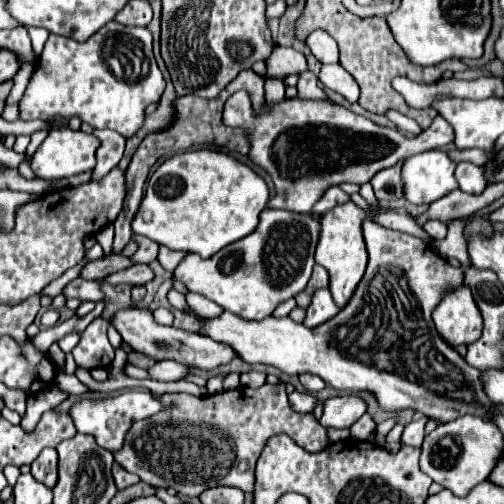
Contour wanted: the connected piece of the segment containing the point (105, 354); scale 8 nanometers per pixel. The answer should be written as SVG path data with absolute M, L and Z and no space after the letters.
M97 316L81 334L79 344L73 348L73 358L79 366L91 370L91 368L105 368L113 362L115 350L109 344L107 332L103 328L103 316Z

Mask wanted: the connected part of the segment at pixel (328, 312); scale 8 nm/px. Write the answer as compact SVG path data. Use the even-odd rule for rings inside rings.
M319 288L319 290L315 290L315 294L311 298L311 304L307 308L307 316L305 316L303 324L307 328L315 328L315 326L335 318L337 314L339 314L339 308L333 304L333 298L329 296L329 290Z

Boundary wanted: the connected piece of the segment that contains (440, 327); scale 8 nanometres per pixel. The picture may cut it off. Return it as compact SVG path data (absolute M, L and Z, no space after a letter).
M459 284L457 288L447 288L433 310L433 322L437 332L453 346L475 342L481 336L483 318L469 286Z

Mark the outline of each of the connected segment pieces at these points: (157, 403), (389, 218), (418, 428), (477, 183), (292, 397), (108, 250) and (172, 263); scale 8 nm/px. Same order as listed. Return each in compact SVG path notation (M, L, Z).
M129 390L129 392L123 392L113 398L77 398L77 402L69 408L69 416L73 418L77 432L95 436L97 444L103 444L103 448L109 448L115 452L119 448L123 448L125 434L137 420L151 418L153 414L167 410L167 408L169 406L165 406L157 396L153 396L153 392Z
M379 214L379 216L375 216L375 220L377 220L379 224L385 224L387 228L397 228L397 230L401 230L401 232L409 232L409 234L421 238L421 240L427 242L427 244L433 242L433 238L427 236L425 230L415 224L415 218L413 218L413 216L407 216L407 214Z
M423 416L423 418L407 424L405 430L403 430L403 434L401 434L401 444L405 444L405 446L421 446L423 436L425 436L425 434L423 434L423 428L425 428L427 420L429 420L429 418Z
M459 162L455 170L455 178L459 182L459 188L467 194L481 194L485 190L485 178L483 178L481 166Z
M293 390L289 394L289 404L293 410L297 412L313 412L313 406L315 406L315 396L309 394L309 392L299 392L299 390Z
M107 224L103 230L101 230L101 248L103 248L103 254L111 256L113 254L113 224Z
M159 246L159 262L161 262L161 266L163 266L165 270L169 270L169 272L175 270L175 266L181 262L183 256L185 256L183 252L173 252L173 250L165 248L165 246Z

